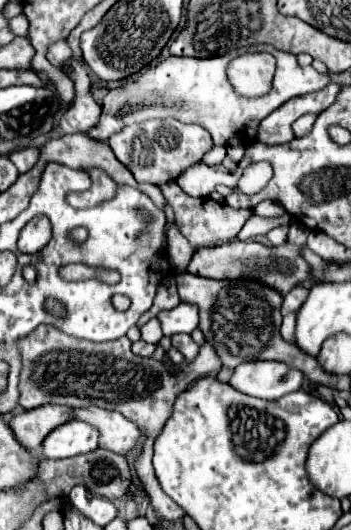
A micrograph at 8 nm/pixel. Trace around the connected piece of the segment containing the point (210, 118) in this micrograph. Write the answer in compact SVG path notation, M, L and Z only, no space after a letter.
M266 46L266 50L276 58L276 71L272 89L264 98L242 98L230 86L226 66L232 58L240 54L240 50L214 58L168 56L164 62L146 70L138 78L130 78L120 88L110 90L106 94L100 124L90 130L88 136L106 142L112 134L120 132L130 124L144 122L148 118L176 118L184 124L198 124L206 128L216 146L250 146L252 142L256 142L260 122L270 112L274 112L294 96L316 92L330 84L330 76L318 74L312 66L302 68L294 54L274 50L270 46Z

